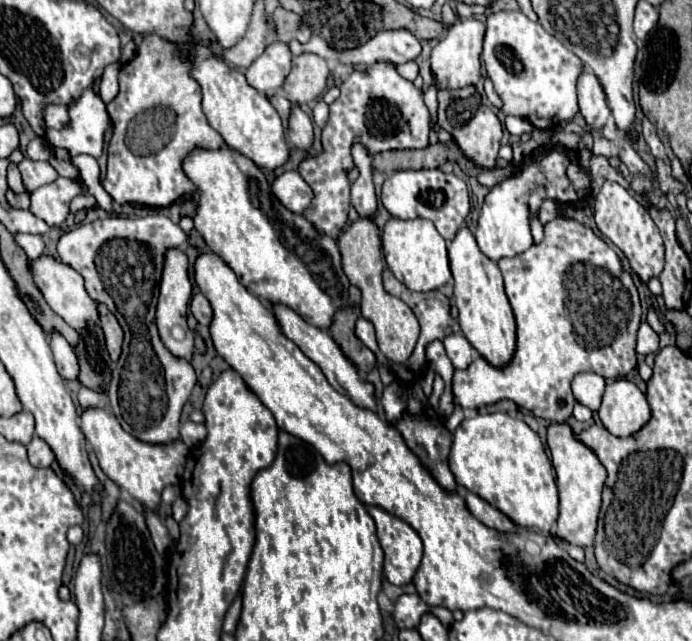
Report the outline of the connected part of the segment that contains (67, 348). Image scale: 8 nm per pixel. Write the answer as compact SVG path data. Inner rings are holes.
M59 331L51 333L51 349L53 349L53 357L55 357L55 365L57 365L59 375L63 379L77 379L79 365L77 365L75 351Z

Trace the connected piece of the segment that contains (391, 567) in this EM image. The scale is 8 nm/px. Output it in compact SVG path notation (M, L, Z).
M369 505L367 511L377 523L377 535L385 553L385 577L393 585L411 583L423 557L423 543L417 531L381 507Z

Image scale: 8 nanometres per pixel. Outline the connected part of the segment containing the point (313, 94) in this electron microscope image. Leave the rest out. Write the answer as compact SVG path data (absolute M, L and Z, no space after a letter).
M301 53L293 57L293 69L281 89L291 103L311 103L327 89L327 79L327 61L315 53Z

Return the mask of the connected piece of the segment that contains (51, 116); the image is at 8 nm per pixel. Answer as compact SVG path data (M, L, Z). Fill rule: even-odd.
M47 105L45 107L45 123L53 129L63 129L69 125L69 113L65 105Z

